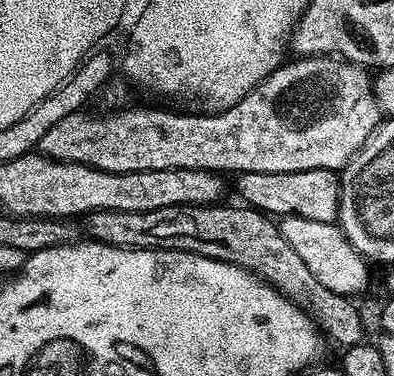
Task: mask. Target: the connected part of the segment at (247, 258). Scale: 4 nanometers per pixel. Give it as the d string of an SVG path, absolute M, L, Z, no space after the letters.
M227 202L216 204L177 204L176 206L160 206L160 210L92 210L81 217L80 228L86 232L91 241L116 246L117 248L167 248L207 256L213 260L223 260L229 264L240 266L244 270L253 272L266 283L277 289L282 296L287 296L299 308L303 308L310 315L311 320L318 325L323 337L327 341L335 340L341 346L363 343L362 316L358 313L355 301L348 296L341 296L321 282L304 266L300 254L284 242L281 227L267 213L259 212L257 208L241 206L233 208Z

